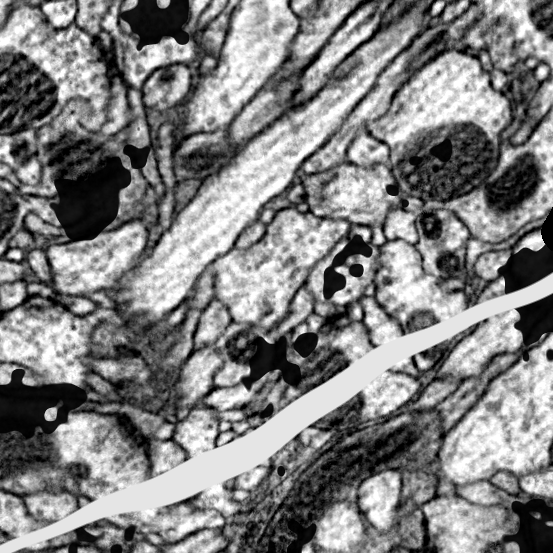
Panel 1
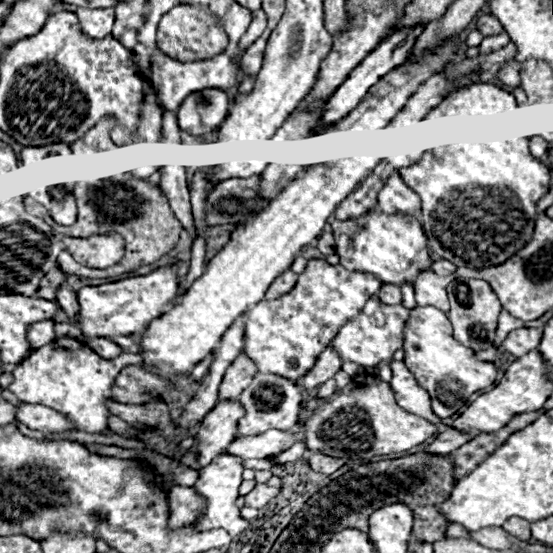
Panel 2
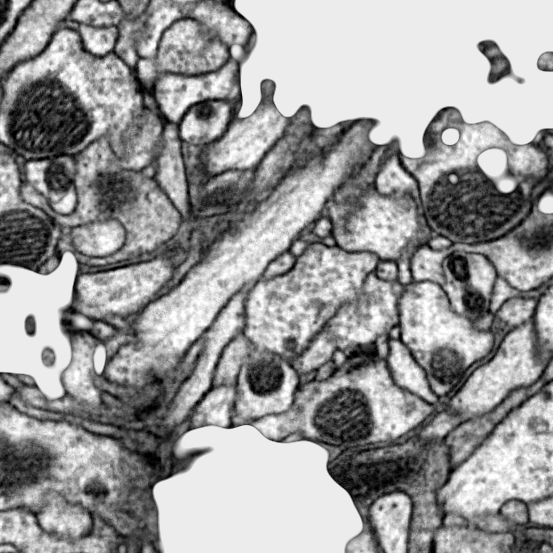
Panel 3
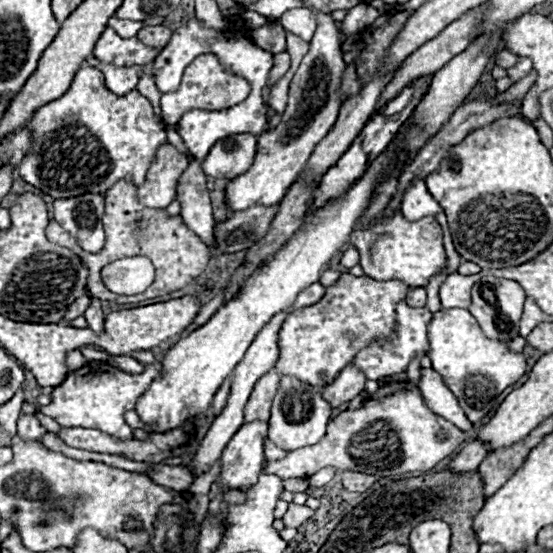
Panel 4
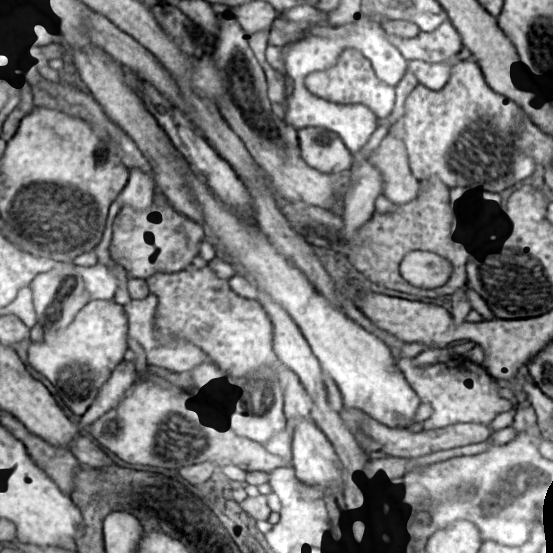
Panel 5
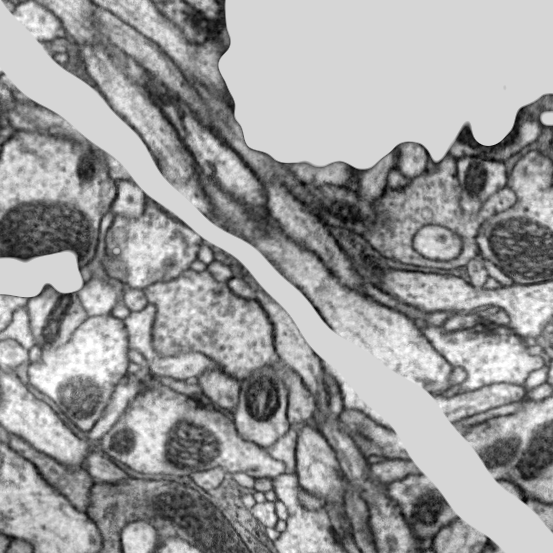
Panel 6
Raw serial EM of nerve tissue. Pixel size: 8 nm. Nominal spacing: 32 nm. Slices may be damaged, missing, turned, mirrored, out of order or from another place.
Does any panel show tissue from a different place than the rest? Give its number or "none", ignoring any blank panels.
none

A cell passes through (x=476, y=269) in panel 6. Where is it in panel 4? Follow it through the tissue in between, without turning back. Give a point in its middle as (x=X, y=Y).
(x=95, y=319)

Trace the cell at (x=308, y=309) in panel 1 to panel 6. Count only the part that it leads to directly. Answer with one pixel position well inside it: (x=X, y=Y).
(x=223, y=392)

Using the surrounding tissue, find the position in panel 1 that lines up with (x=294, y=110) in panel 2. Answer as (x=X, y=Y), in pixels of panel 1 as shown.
(x=261, y=88)

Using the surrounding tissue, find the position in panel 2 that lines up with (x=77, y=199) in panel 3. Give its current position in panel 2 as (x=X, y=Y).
(x=78, y=210)

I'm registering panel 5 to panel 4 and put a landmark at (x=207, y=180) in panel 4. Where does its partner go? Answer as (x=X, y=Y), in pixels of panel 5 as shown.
(x=348, y=174)

